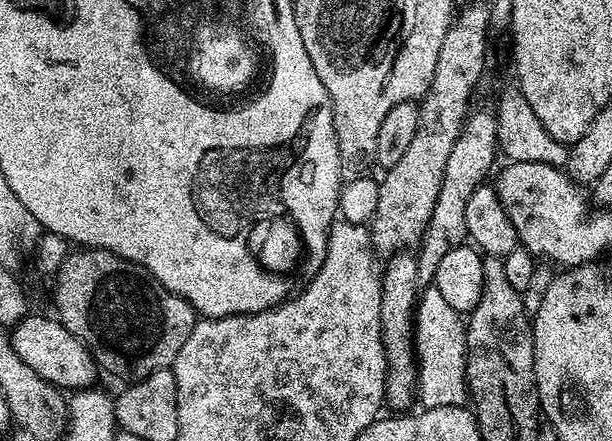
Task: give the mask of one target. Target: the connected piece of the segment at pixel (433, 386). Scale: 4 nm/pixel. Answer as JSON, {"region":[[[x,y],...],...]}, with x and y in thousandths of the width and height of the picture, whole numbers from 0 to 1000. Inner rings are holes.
{"region":[[[711,649],[686,664],[678,701],[678,796],[681,800],[681,896],[690,927],[711,921],[755,921],[763,907],[760,821],[763,726],[739,698]]]}

